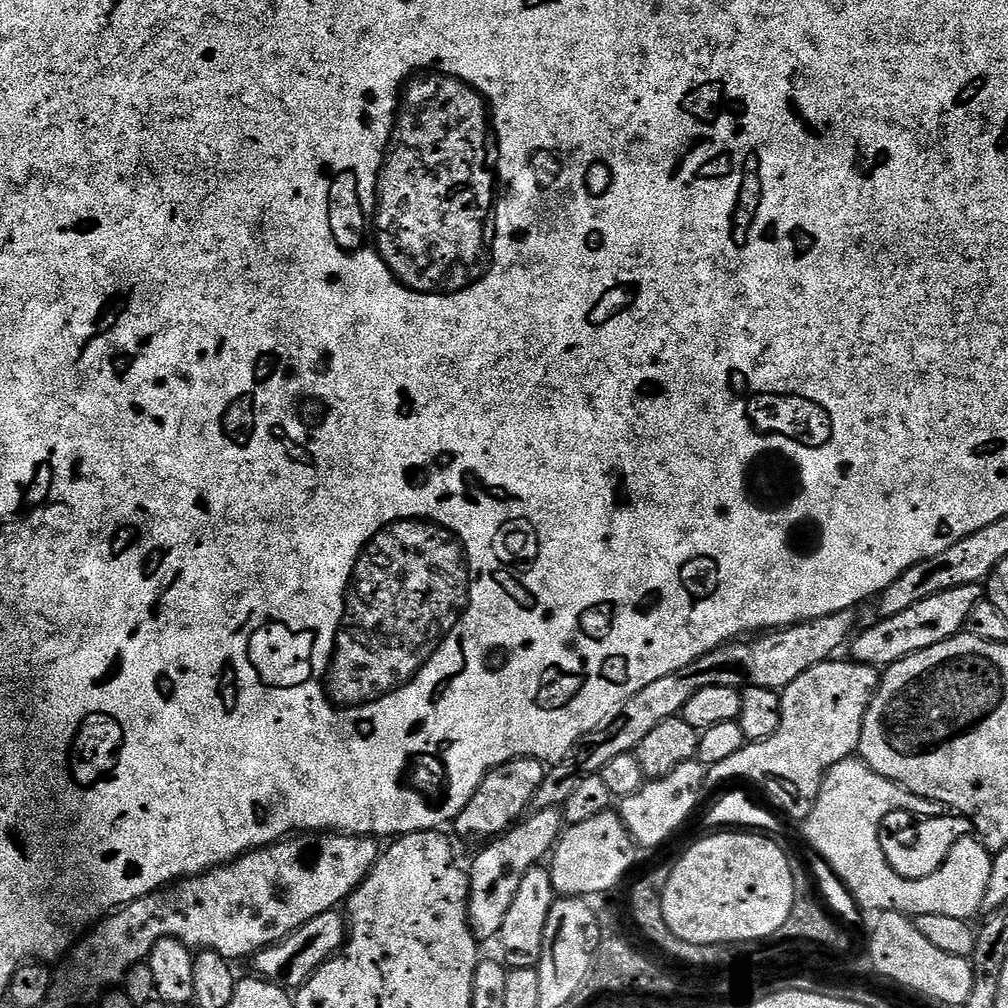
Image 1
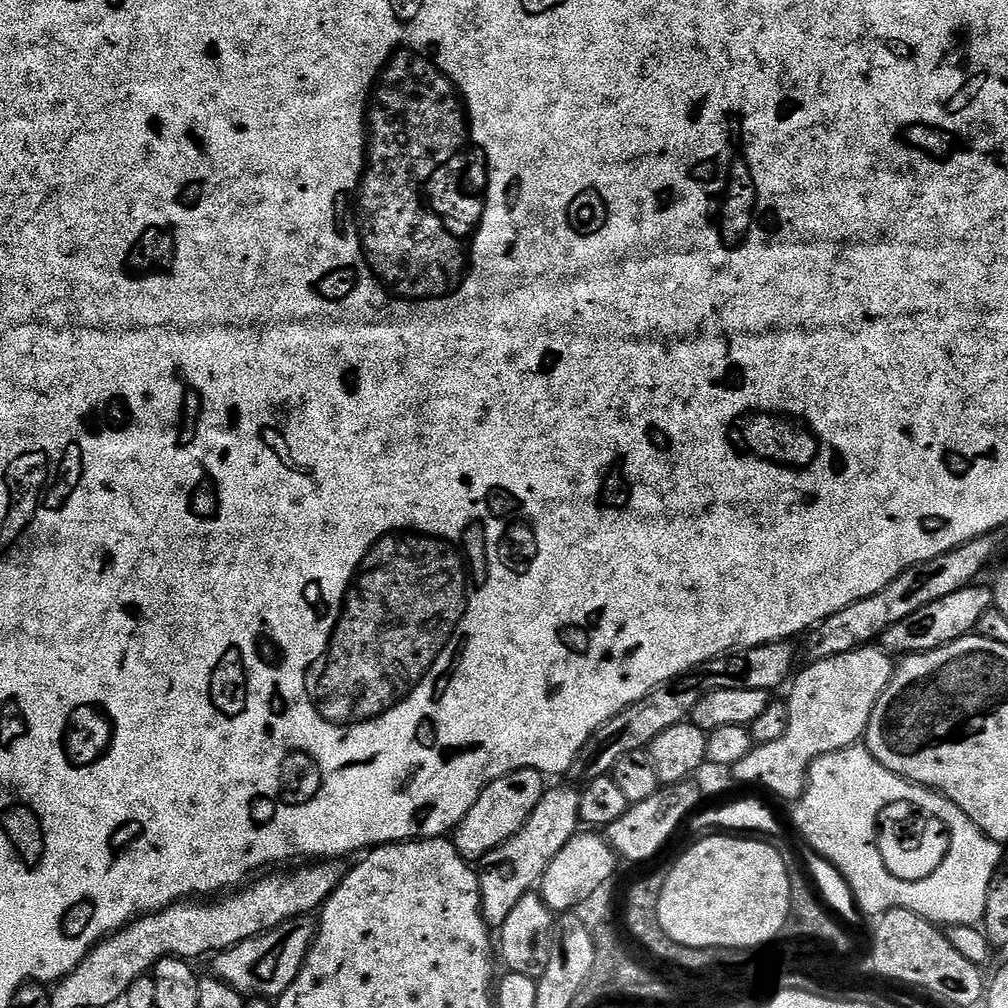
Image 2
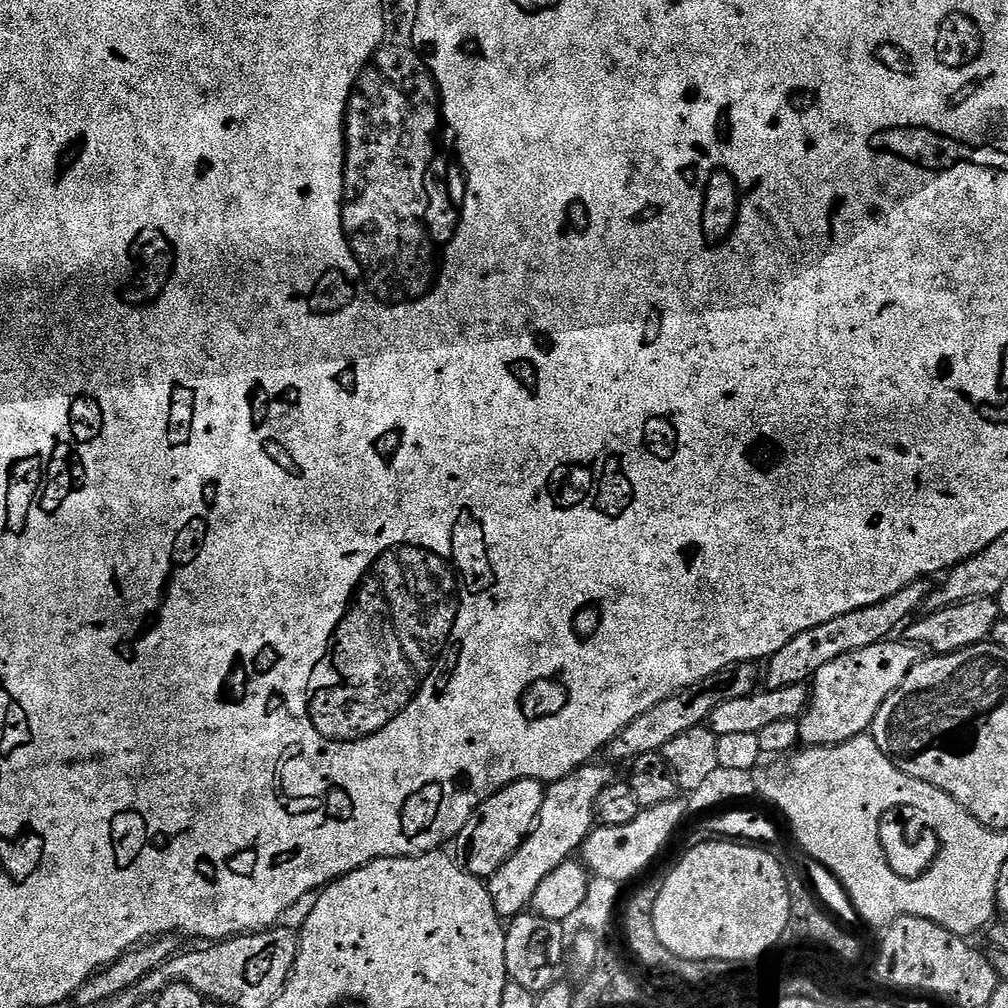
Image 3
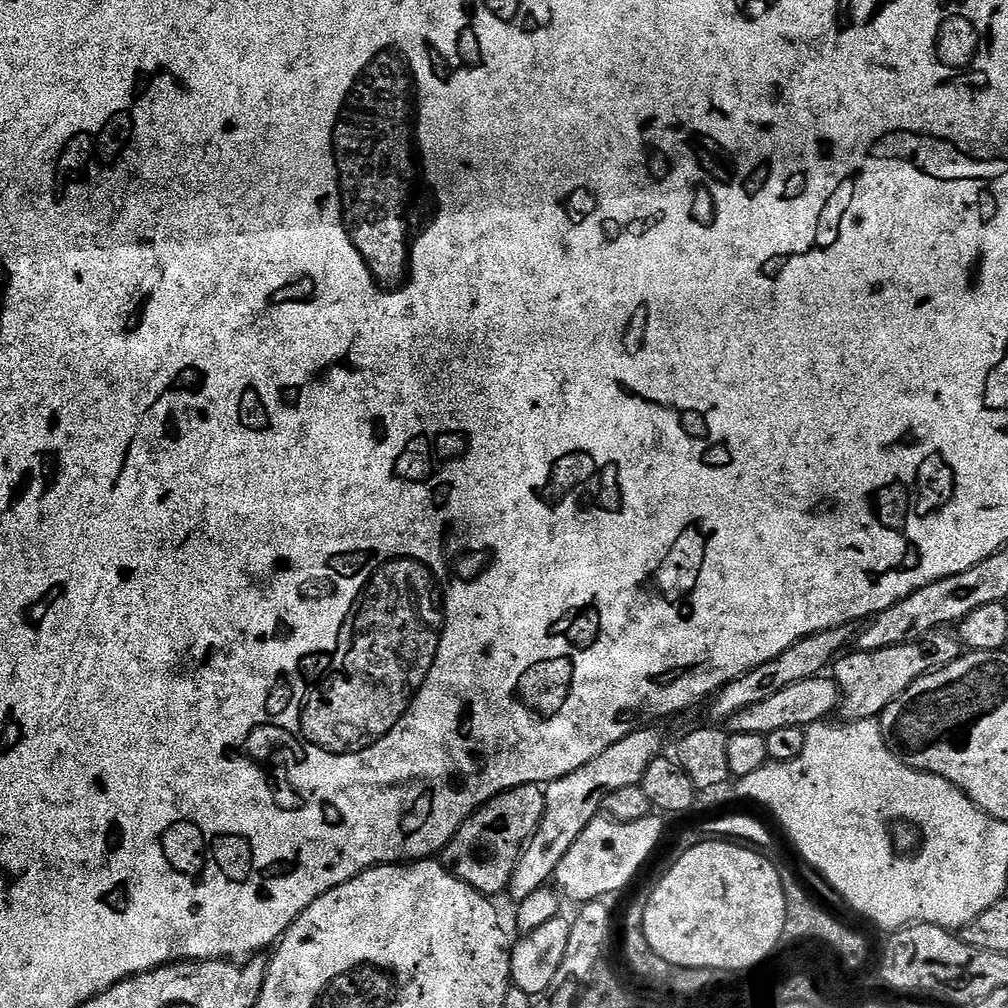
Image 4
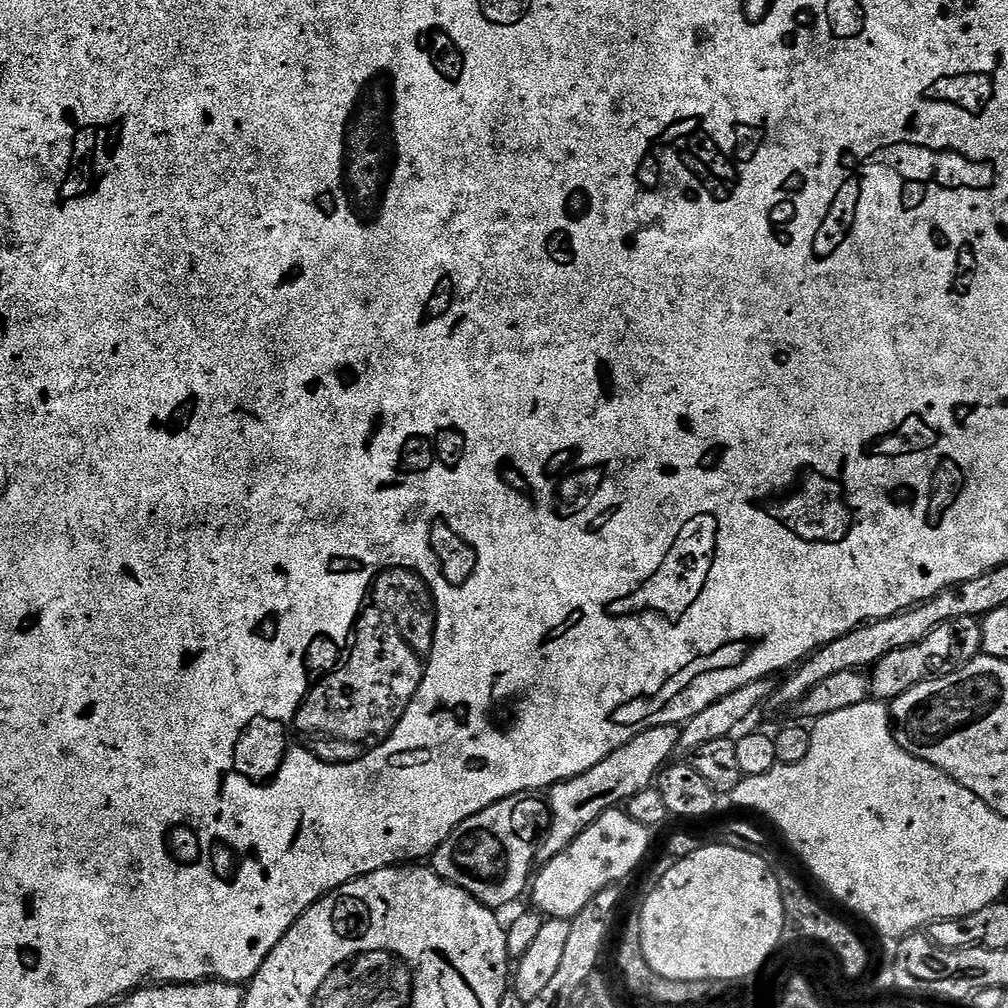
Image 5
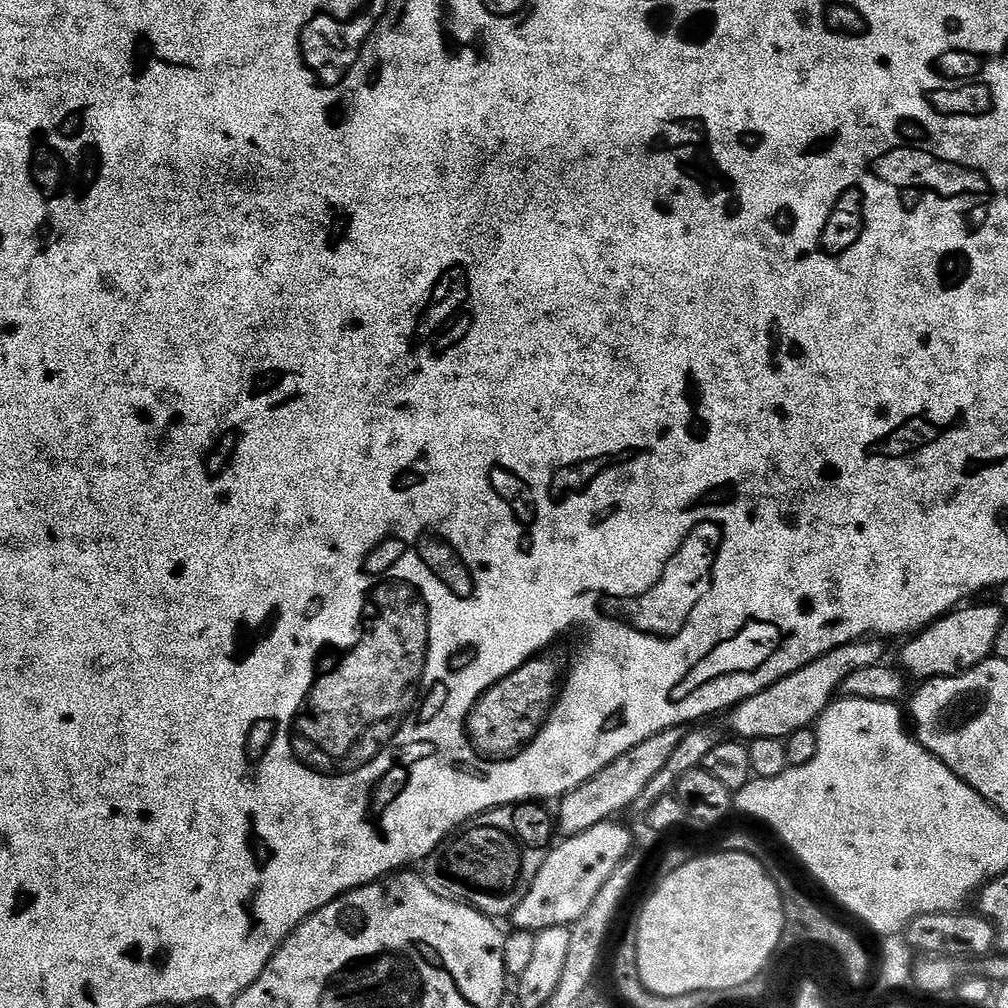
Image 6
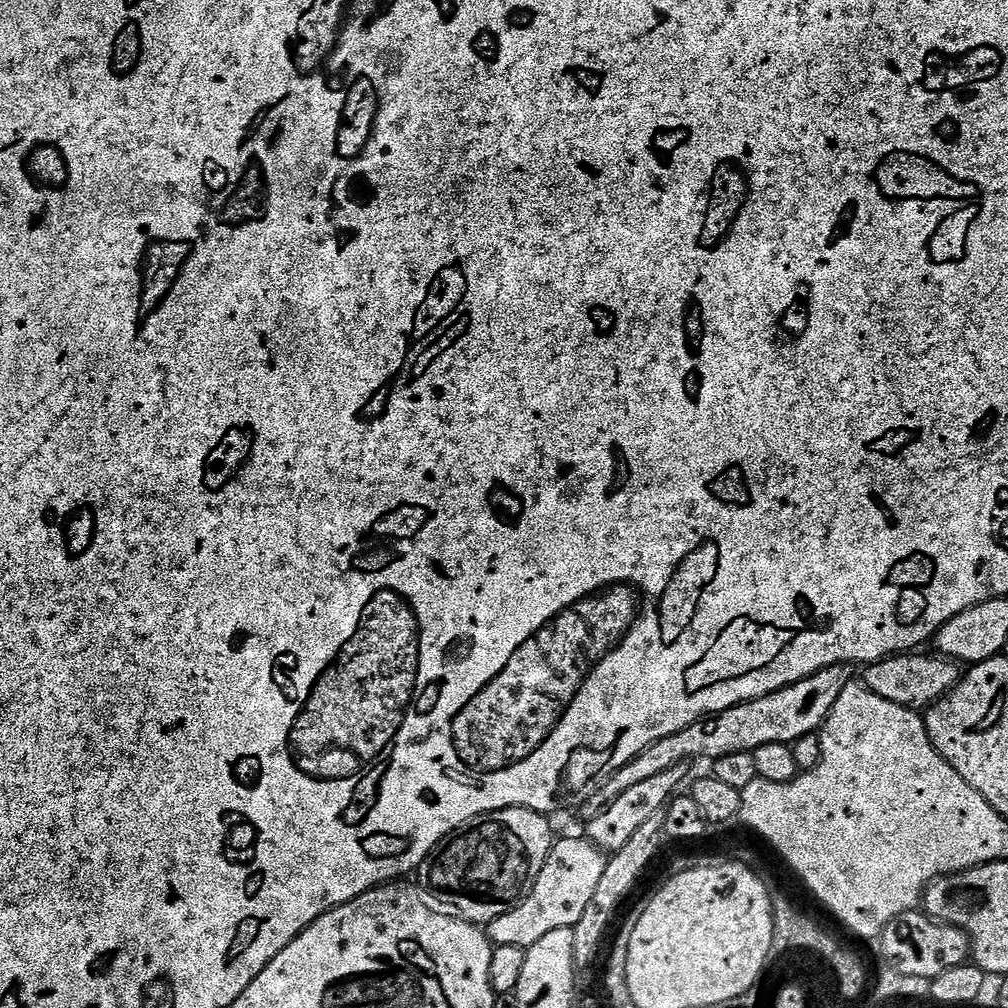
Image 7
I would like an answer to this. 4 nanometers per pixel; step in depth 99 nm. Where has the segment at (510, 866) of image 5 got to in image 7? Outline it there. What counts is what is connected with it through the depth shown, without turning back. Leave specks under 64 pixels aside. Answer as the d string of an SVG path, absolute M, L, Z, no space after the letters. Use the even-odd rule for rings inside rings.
M503 808L497 812L476 816L461 828L455 828L420 863L419 887L429 897L432 895L431 899L449 916L468 920L477 926L487 926L494 918L502 918L502 914L519 906L528 897L528 891L534 886L538 874L542 874L542 866L546 866L546 858L554 843L552 824L548 820L551 819L545 813L535 812L529 808Z

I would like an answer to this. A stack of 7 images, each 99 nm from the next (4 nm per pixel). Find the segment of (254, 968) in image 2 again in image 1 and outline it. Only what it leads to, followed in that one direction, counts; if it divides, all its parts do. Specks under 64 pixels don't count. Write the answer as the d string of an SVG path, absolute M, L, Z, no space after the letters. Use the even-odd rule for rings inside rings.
M333 910L318 914L318 918L310 918L310 922L298 926L298 930L294 930L277 944L271 944L256 953L251 957L250 964L256 967L255 975L259 979L269 980L270 983L281 985L288 990L298 990L330 957L344 947L349 927L343 911Z

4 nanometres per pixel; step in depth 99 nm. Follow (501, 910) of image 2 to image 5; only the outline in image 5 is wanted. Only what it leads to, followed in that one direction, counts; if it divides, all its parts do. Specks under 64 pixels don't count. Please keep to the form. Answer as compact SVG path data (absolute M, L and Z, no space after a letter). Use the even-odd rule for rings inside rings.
M677 725L654 726L602 758L598 766L552 785L546 796L548 807L552 809L552 821L540 841L539 863L543 865L562 854L562 850L566 850L566 846L570 846L570 842L574 842L574 838L578 838L578 834L582 834L582 830L606 810L623 805L634 794L653 787L661 768L675 757L672 755L677 755L679 742L680 728Z

